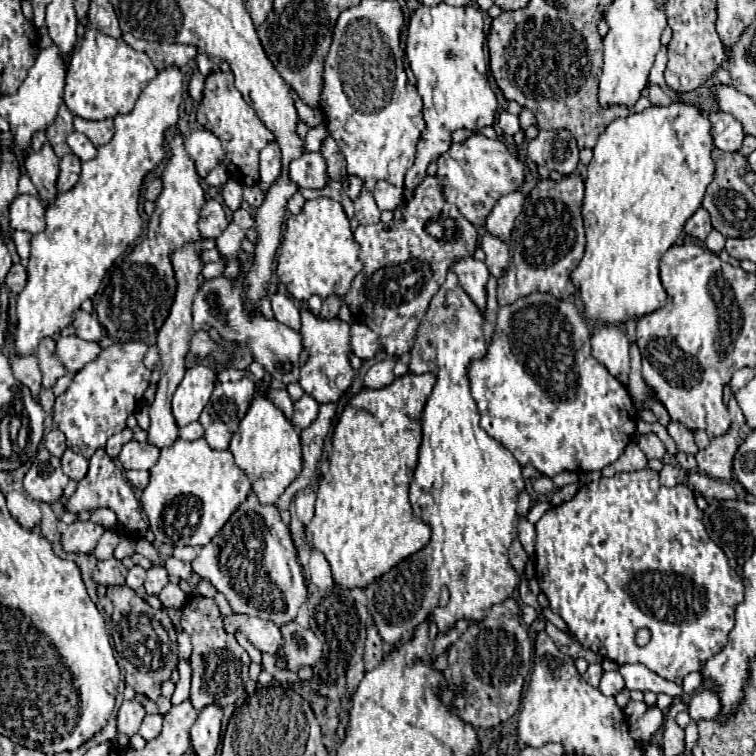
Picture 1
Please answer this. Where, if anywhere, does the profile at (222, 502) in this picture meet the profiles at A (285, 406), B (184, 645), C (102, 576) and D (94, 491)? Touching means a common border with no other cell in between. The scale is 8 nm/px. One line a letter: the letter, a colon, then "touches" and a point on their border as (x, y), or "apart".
A: apart
B: apart
C: apart
D: touches (143, 513)

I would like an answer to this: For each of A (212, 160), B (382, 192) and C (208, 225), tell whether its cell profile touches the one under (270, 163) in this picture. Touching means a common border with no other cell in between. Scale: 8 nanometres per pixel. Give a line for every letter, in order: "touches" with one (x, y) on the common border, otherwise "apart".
A: apart
B: apart
C: apart

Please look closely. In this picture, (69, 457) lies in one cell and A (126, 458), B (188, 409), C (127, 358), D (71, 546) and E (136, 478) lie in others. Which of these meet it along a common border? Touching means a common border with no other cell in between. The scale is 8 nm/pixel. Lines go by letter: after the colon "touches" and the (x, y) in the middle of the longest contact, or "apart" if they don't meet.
A: apart
B: apart
C: touches (78, 453)
D: apart
E: apart

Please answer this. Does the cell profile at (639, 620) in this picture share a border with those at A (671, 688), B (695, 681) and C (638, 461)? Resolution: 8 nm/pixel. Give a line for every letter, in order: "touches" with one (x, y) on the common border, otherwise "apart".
A: touches (652, 671)
B: touches (688, 674)
C: touches (624, 471)

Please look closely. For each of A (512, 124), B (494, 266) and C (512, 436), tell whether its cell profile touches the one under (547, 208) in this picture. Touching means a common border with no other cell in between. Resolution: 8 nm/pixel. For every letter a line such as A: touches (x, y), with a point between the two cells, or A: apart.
A: apart
B: touches (510, 252)
C: touches (536, 292)

